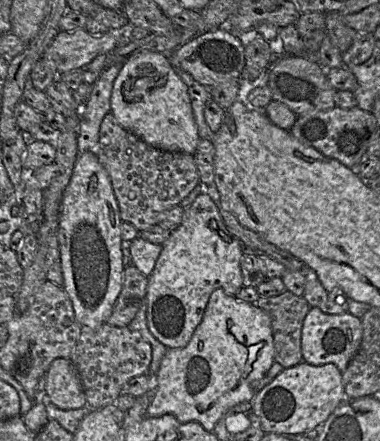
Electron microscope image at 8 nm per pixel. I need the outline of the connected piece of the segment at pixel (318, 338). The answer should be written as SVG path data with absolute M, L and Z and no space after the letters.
M311 307L302 326L301 352L303 361L311 365L332 363L343 372L358 350L362 335L361 319L349 312L326 314L318 307Z

